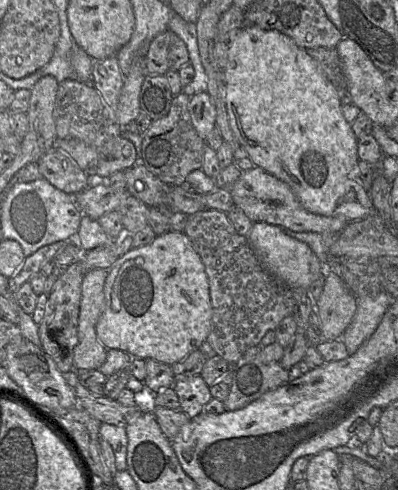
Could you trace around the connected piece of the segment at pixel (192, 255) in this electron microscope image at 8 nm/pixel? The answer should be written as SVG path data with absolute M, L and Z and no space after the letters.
M169 230L161 235L156 235L155 239L150 244L139 248L132 248L124 255L118 257L108 270L104 286L104 295L105 310L97 323L96 335L100 343L107 350L118 349L135 358L141 358L144 360L154 359L172 366L175 363L182 361L195 350L199 350L202 343L207 341L207 337L211 331L212 304L205 265L185 232L174 232Z

